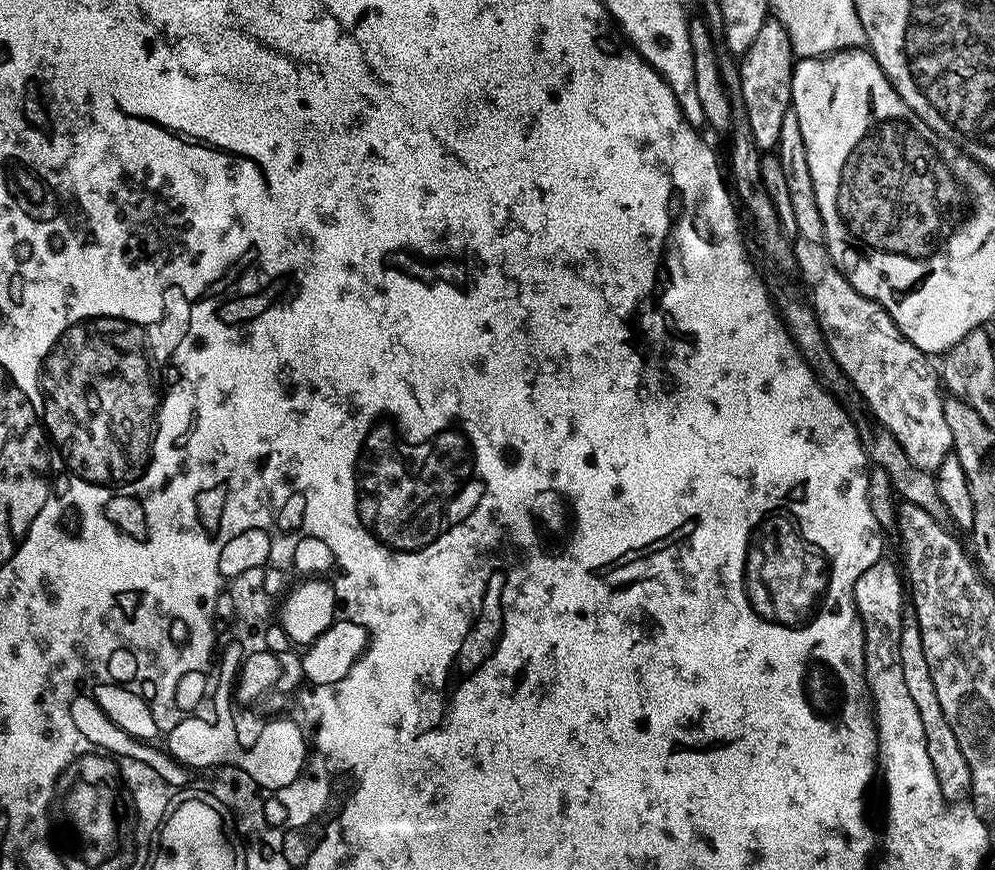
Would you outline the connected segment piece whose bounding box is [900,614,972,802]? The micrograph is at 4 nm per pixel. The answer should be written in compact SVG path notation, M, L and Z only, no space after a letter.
M905 615L900 639L900 657L902 658L902 678L906 682L910 698L914 698L914 706L918 706L918 715L922 717L922 726L926 730L926 750L930 750L930 762L934 762L934 774L938 778L938 786L945 800L960 802L972 790L970 766L966 766L966 758L962 750L958 750L958 738L954 738L954 730L950 730L950 722L946 722L946 714L942 714L942 706L938 702L938 690L934 690L934 678L930 678L930 666L926 666L926 654L922 654L922 636L916 617Z

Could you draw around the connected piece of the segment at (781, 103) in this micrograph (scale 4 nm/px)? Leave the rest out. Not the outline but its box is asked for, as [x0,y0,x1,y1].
[739,18,793,153]

